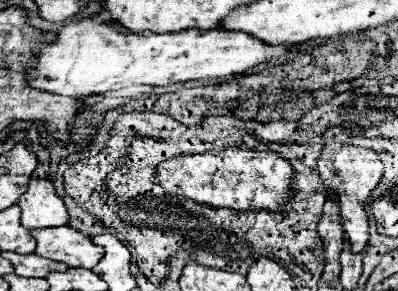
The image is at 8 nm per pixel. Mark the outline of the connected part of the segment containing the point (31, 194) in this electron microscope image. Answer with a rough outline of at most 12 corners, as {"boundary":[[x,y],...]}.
{"boundary":[[30,179],[18,199],[30,231],[68,223],[46,179]]}

